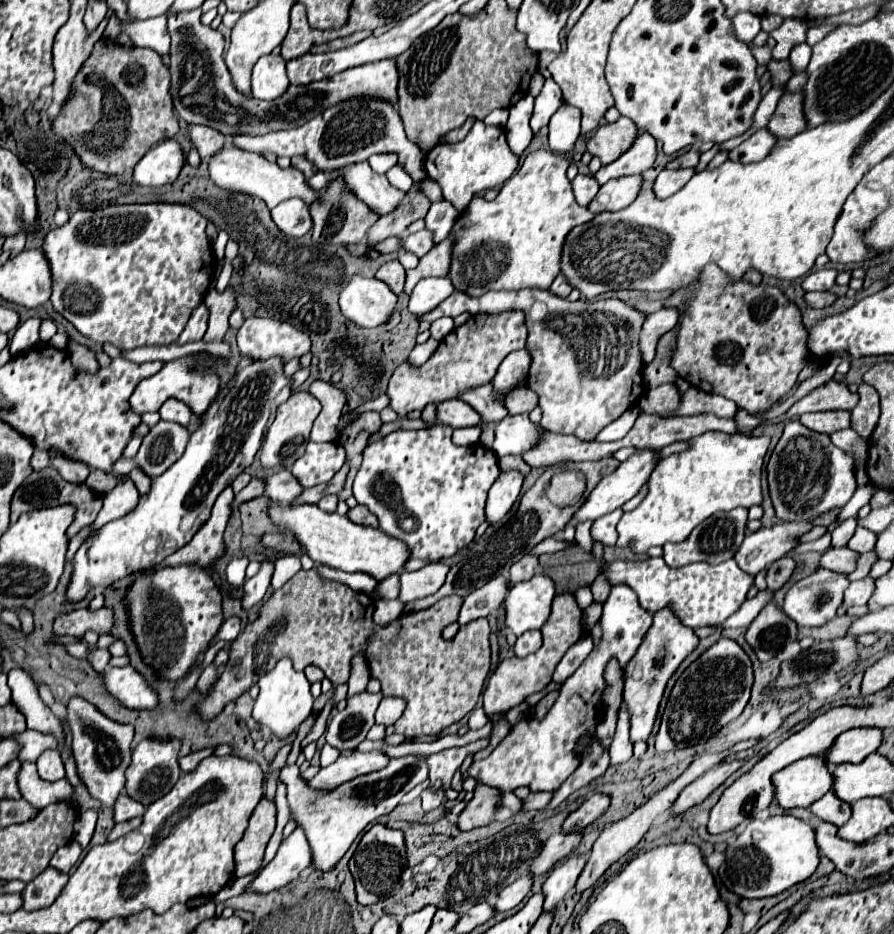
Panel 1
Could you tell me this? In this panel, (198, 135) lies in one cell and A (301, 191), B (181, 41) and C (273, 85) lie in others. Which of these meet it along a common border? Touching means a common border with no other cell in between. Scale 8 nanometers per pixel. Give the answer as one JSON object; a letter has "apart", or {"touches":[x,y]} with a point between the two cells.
{"A":{"touches":[216,152]},"B":{"touches":[210,128]},"C":"apart"}

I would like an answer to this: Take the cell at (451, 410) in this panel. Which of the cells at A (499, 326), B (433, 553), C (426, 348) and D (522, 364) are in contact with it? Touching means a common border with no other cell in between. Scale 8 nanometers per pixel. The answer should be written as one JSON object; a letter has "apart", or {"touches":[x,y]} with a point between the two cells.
{"A":{"touches":[448,399]},"B":{"touches":[445,424]},"C":"apart","D":"apart"}

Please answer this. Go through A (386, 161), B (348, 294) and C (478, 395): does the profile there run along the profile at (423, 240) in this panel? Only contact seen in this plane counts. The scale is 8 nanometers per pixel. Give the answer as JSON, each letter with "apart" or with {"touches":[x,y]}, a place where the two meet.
{"A":"apart","B":"apart","C":"apart"}

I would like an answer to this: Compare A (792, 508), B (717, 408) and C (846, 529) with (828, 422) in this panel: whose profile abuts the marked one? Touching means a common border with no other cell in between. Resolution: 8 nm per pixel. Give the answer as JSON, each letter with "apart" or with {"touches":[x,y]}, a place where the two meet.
{"A":{"touches":[812,429]},"B":"apart","C":"apart"}

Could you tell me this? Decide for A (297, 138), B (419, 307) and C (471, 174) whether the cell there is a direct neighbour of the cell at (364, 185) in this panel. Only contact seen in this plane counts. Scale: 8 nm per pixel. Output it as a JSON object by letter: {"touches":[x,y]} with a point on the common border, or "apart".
{"A":{"touches":[347,165]},"B":"apart","C":"apart"}

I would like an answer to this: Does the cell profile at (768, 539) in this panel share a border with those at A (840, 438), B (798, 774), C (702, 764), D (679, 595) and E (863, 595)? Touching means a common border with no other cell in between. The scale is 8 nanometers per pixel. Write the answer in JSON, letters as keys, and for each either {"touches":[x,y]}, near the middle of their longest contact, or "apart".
{"A":"apart","B":"apart","C":"apart","D":{"touches":[742,569]},"E":"apart"}

